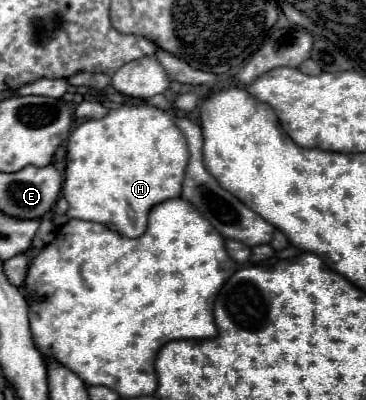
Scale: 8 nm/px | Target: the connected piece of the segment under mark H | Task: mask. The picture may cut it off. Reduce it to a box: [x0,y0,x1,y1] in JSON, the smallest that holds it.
[55,103,187,239]

